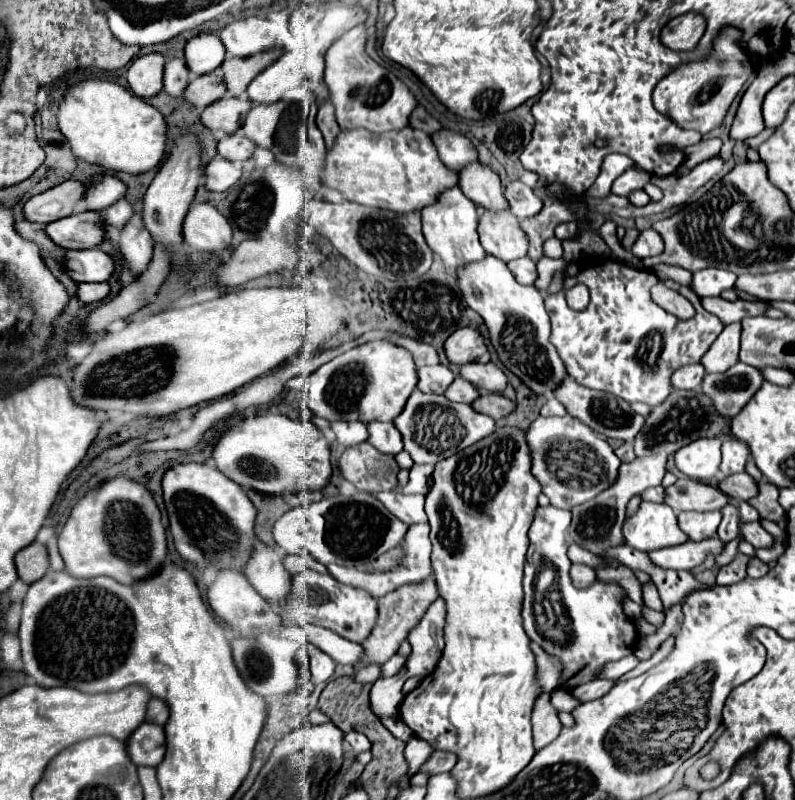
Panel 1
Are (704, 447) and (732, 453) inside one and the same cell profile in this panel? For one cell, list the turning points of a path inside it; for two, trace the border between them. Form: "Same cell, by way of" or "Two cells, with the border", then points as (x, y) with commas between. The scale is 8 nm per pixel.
Two cells, with the border (719, 476), (719, 466), (722, 462), (721, 448), (723, 440)

